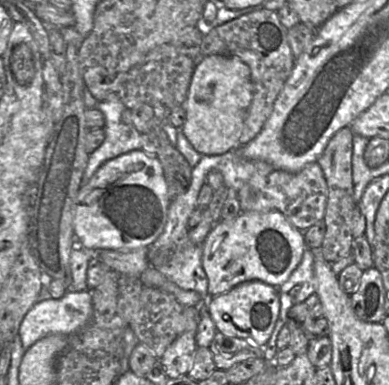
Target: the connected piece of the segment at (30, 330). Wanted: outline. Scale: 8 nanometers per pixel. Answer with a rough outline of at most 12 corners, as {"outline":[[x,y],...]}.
{"outline":[[91,290],[40,297],[20,323],[27,350],[90,322]]}

